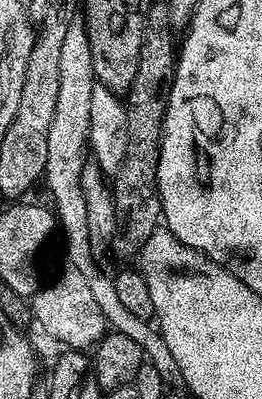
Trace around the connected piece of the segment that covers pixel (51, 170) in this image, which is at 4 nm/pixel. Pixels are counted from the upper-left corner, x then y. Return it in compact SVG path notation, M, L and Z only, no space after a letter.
M74 18L71 24L68 25L66 37L62 41L62 47L59 48L59 91L58 99L55 100L55 111L51 120L51 126L48 128L47 134L47 168L45 169L45 177L43 179L44 186L51 193L51 201L54 213L57 216L58 227L65 240L65 254L67 256L66 263L75 268L82 276L83 280L91 288L92 294L95 296L96 302L99 304L99 312L103 312L106 323L116 333L123 336L131 336L131 340L135 340L135 344L139 344L142 348L144 357L159 370L165 380L180 379L179 364L175 364L175 356L171 356L171 352L167 349L167 344L163 340L161 331L157 329L152 321L134 316L131 312L127 312L119 300L119 296L115 293L115 284L112 277L105 274L97 264L95 251L91 248L90 233L88 231L87 208L86 201L83 200L82 194L82 168L87 165L88 147L88 128L90 128L91 116L91 94L93 88L97 85L94 76L94 61L91 59L90 41L87 40L86 28L84 21L79 18Z

